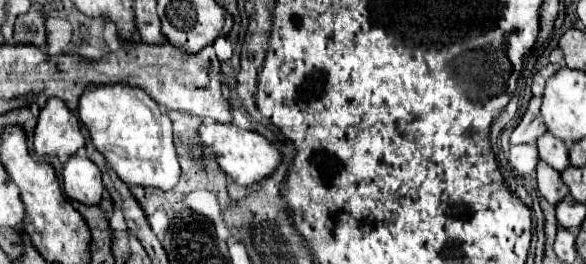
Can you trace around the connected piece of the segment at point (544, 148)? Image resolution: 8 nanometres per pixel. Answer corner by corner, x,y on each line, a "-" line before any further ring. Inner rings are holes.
545,133
537,139
537,147
539,147
539,157
553,169
563,171
569,165
569,153
565,143
561,143
561,139

